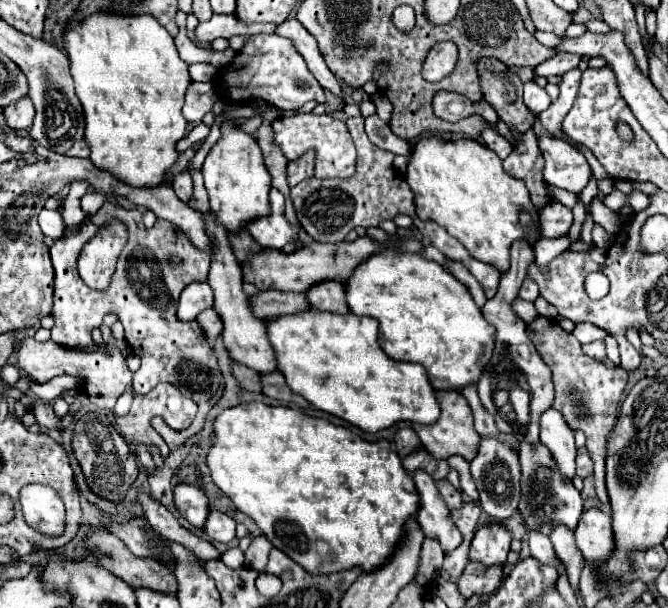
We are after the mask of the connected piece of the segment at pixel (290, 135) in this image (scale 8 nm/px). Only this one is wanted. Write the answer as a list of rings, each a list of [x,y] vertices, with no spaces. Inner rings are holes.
[[[287,115],[279,117],[271,123],[275,131],[275,143],[283,149],[283,155],[293,161],[301,157],[307,149],[317,149],[315,157],[315,177],[317,179],[331,179],[331,177],[349,177],[355,169],[355,145],[347,131],[347,125],[331,115]]]

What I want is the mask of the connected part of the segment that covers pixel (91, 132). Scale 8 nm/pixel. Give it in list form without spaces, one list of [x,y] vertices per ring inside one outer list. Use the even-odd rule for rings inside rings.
[[[97,11],[89,17],[73,19],[63,29],[63,47],[69,55],[75,93],[85,111],[85,141],[91,147],[89,159],[135,187],[157,185],[175,163],[175,143],[185,135],[187,121],[181,115],[183,97],[191,83],[187,63],[179,57],[173,37],[151,15],[117,15]]]

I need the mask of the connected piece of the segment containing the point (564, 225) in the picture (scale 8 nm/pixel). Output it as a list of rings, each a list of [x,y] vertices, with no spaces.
[[[551,199],[541,211],[541,225],[543,225],[541,235],[547,239],[567,235],[571,223],[573,223],[573,211],[555,199]]]

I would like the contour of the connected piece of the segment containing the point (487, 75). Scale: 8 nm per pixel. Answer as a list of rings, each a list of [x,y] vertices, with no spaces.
[[[481,57],[477,61],[477,73],[483,99],[497,111],[509,129],[527,131],[533,125],[533,115],[523,105],[523,81],[517,77],[517,73],[493,57]]]

